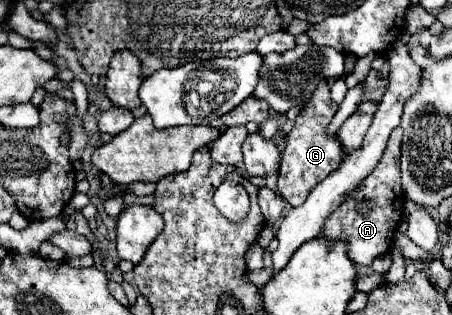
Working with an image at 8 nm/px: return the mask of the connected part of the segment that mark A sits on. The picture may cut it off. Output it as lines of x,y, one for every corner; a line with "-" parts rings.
401,130
391,132
387,148
379,164
375,166
375,170
353,192
349,192
343,204
325,220
325,226
323,226
325,238
339,238
349,242
349,256
359,266
371,264
375,256
389,254
393,236
403,218
405,196
401,192
401,178
399,178
401,138
403,138

